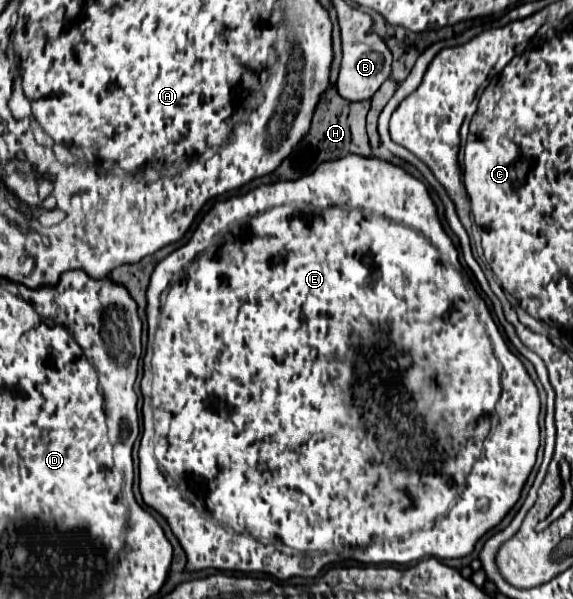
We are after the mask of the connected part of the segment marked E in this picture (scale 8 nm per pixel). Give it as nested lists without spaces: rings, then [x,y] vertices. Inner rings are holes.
[[[346,155],[342,159],[322,163],[314,173],[306,177],[261,185],[248,193],[215,203],[198,223],[192,239],[156,265],[150,277],[146,299],[148,344],[143,357],[144,431],[138,451],[140,491],[144,503],[166,517],[182,549],[186,551],[190,569],[200,571],[212,567],[220,571],[268,573],[276,579],[290,579],[314,577],[324,565],[348,559],[365,565],[401,566],[420,561],[424,557],[464,557],[474,549],[476,541],[488,529],[496,527],[518,501],[522,485],[526,483],[534,467],[536,451],[540,446],[538,389],[522,361],[508,349],[484,299],[461,265],[458,252],[450,237],[444,233],[436,215],[436,207],[428,195],[426,185],[408,175],[404,169],[376,157]],[[288,201],[306,203],[312,207],[286,205]],[[334,205],[358,207],[362,211],[338,209]],[[169,285],[166,301],[162,305],[160,295]],[[150,385],[156,387],[152,395],[154,423],[150,415]]]

